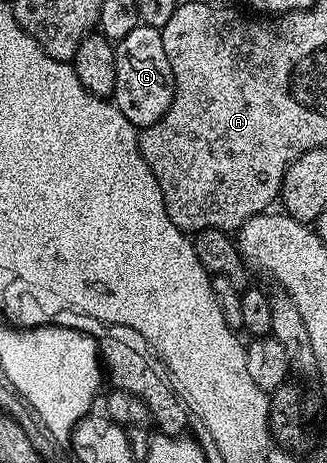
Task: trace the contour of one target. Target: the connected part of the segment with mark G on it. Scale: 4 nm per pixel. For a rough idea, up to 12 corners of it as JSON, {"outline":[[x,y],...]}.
{"outline":[[140,23],[116,41],[115,90],[138,130],[173,101],[161,30]]}

